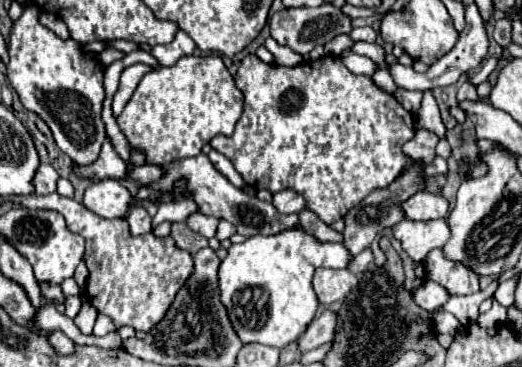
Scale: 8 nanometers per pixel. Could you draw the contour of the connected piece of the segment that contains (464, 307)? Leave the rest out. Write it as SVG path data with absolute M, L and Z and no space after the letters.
M493 281L485 291L479 291L479 293L473 293L473 295L465 295L465 297L451 297L443 307L439 307L437 311L431 313L431 319L441 313L441 311L449 311L453 313L463 325L467 323L475 323L477 321L477 315L479 315L479 303L485 299L485 297L491 297L497 289L497 281Z

